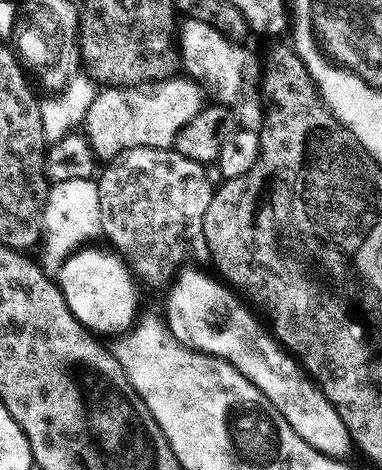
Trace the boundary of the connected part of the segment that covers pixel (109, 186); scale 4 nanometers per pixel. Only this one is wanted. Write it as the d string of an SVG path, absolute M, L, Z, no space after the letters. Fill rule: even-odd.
M135 147L123 152L121 157L118 157L116 161L108 163L98 175L96 184L98 186L98 202L101 209L101 224L102 235L107 236L110 244L117 252L121 253L130 264L132 271L140 278L147 280L155 280L158 277L162 277L163 264L169 265L171 269L176 266L171 262L174 260L177 265L180 265L179 256L183 257L185 261L187 257L183 254L183 244L207 244L204 236L204 218L205 212L208 208L203 208L203 180L210 177L208 169L193 159L180 154L174 148L155 148L155 147Z

